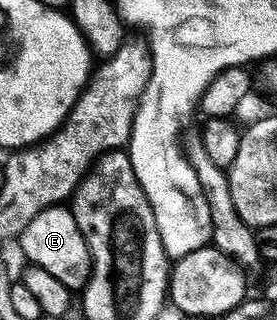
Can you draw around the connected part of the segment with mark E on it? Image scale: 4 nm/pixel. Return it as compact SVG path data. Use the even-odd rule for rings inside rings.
M66 205L50 206L33 216L18 240L28 263L45 268L45 272L57 276L57 280L61 280L61 284L68 286L72 292L82 291L87 285L91 273L91 252L77 228L74 214Z

